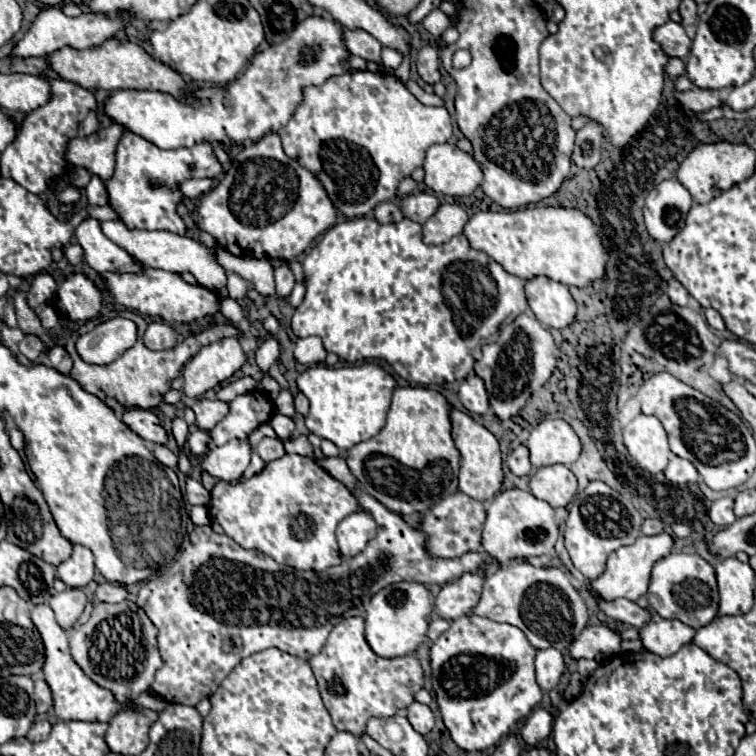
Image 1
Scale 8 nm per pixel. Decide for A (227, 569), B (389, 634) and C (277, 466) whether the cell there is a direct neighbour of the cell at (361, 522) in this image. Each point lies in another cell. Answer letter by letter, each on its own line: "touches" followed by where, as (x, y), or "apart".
A: touches (372, 538)
B: apart
C: touches (336, 528)

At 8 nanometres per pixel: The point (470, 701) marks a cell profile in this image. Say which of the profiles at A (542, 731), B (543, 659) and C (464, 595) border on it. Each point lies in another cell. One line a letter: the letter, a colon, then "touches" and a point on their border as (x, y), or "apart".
A: touches (528, 716)
B: touches (534, 673)
C: touches (461, 616)

